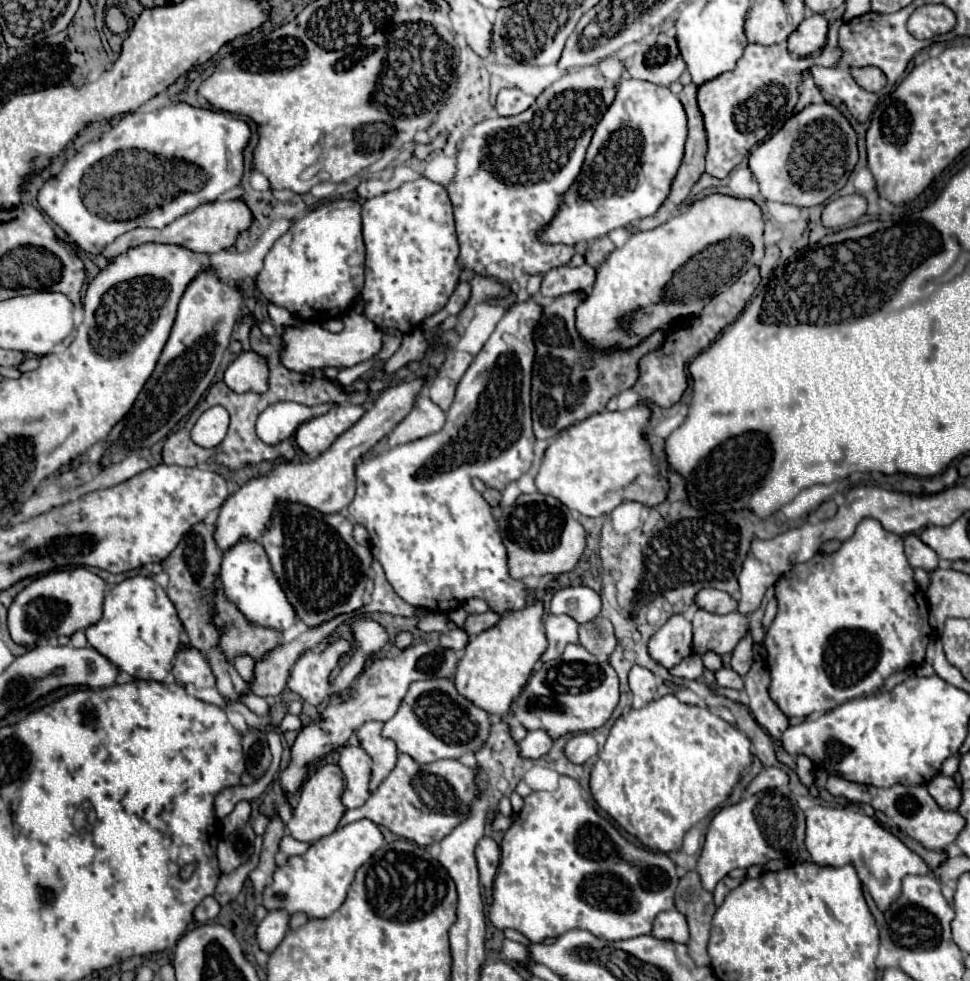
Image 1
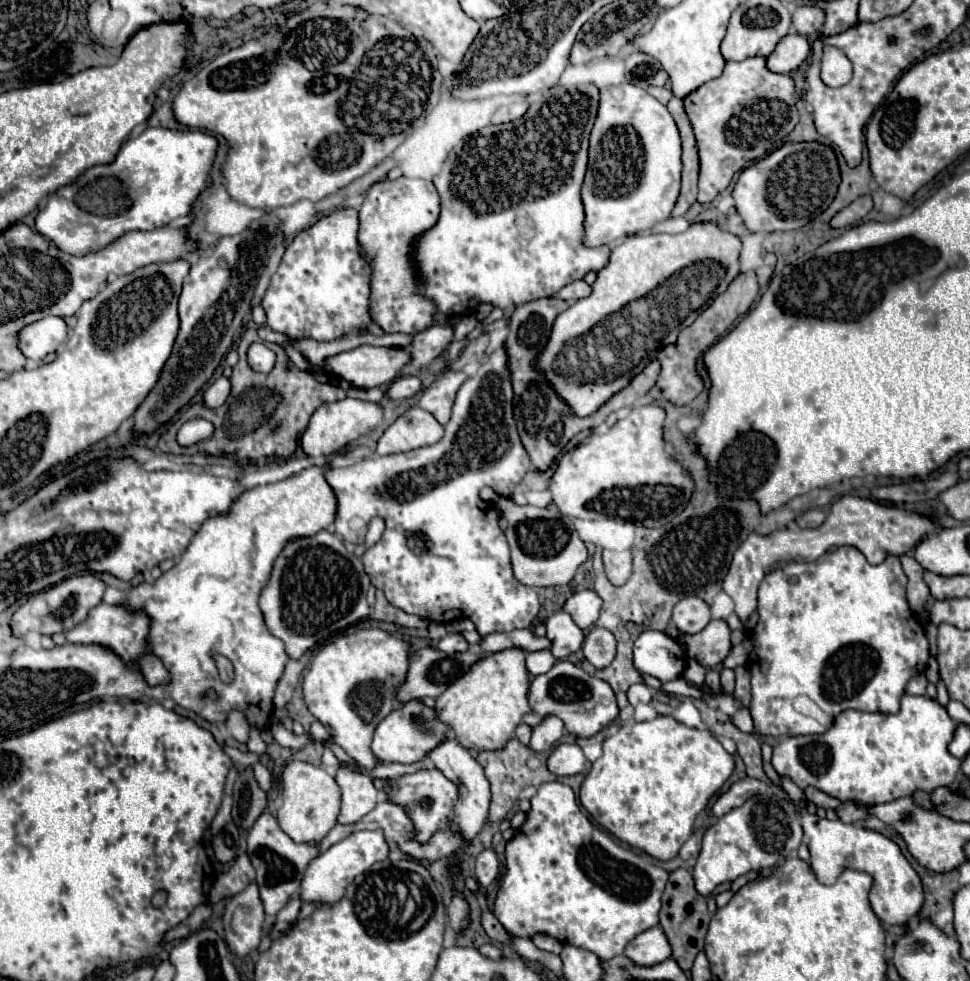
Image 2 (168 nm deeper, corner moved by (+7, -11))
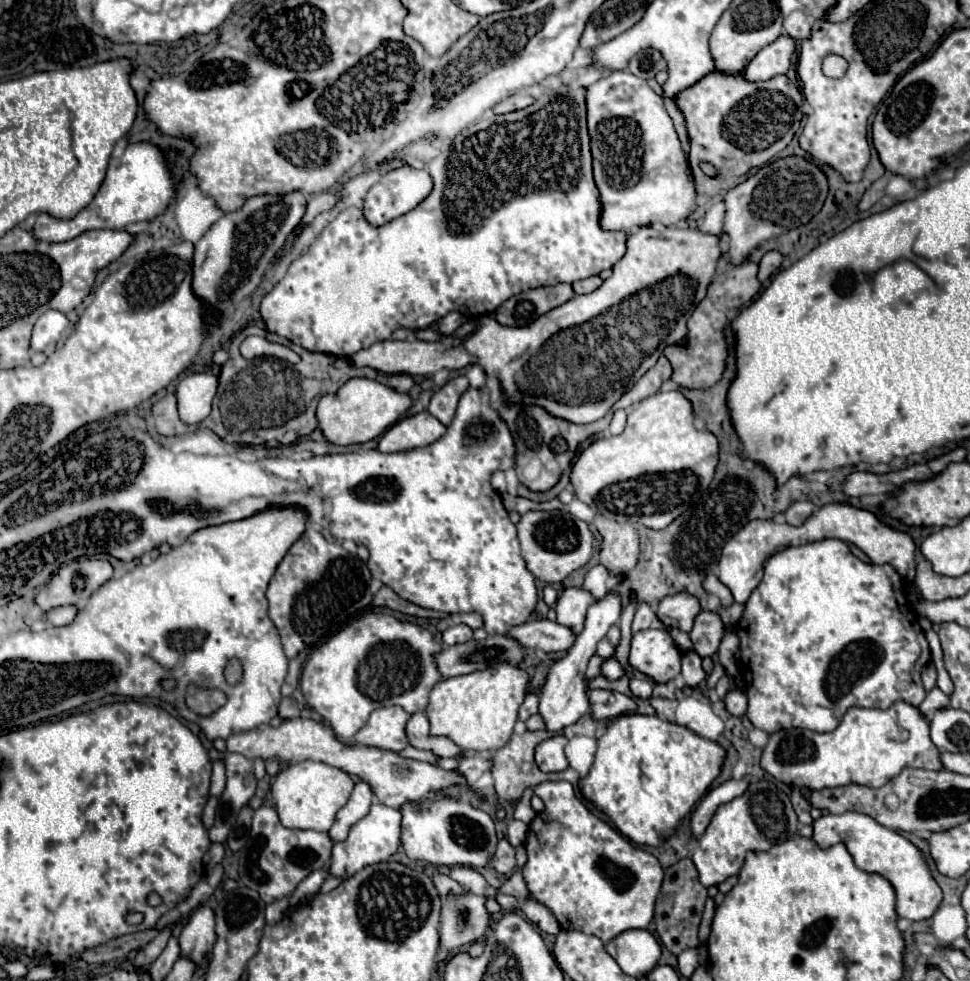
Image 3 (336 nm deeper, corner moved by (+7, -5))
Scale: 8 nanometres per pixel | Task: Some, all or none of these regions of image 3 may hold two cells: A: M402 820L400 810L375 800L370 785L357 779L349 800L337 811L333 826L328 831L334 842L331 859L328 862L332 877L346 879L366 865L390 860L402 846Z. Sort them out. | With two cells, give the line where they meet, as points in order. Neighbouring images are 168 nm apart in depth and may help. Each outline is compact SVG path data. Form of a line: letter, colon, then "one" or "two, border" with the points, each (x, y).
A: two, border (375, 800), (370, 805), (366, 814), (349, 830), (346, 839), (334, 844)

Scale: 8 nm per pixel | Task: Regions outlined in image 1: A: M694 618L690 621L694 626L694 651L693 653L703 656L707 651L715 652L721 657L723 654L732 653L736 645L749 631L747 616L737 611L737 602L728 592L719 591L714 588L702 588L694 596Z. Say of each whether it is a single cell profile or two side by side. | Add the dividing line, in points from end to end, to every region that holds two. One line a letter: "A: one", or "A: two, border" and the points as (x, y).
A: two, border (696, 609), (700, 608), (721, 614), (732, 610), (736, 611)

